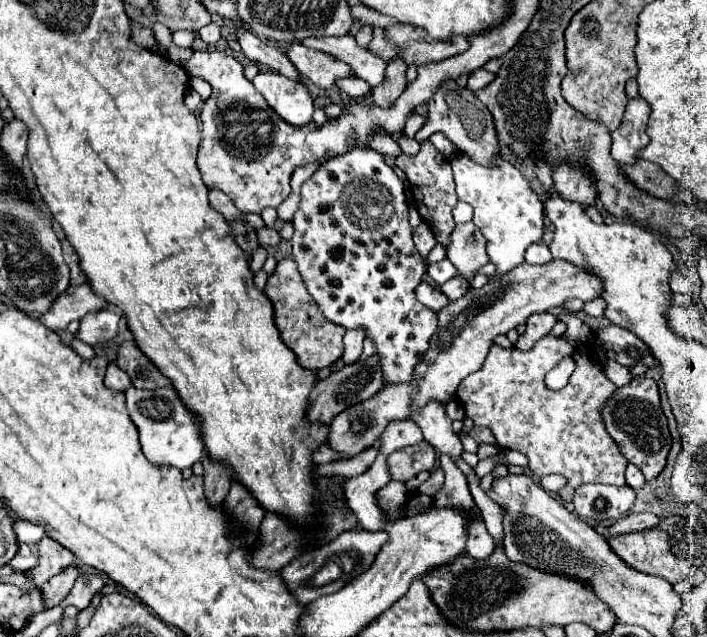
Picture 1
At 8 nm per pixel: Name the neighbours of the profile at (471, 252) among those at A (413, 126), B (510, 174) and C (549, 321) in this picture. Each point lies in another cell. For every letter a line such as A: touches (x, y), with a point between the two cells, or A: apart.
A: apart
B: touches (485, 239)
C: apart

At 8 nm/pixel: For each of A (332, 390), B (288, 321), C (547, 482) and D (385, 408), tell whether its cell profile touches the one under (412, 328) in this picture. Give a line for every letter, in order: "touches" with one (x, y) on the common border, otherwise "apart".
A: touches (379, 367)
B: touches (314, 298)
C: apart
D: touches (422, 356)

